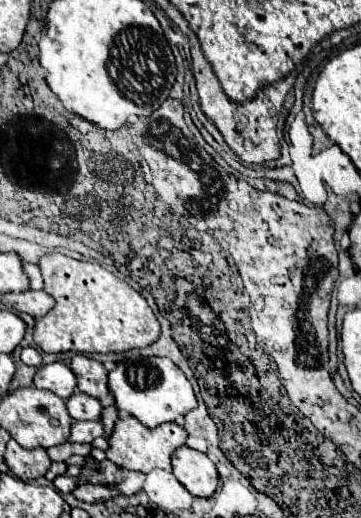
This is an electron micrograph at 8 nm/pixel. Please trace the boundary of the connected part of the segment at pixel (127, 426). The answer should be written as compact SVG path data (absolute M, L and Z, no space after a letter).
M128 415L128 417L118 419L116 429L110 437L110 449L106 451L106 457L112 463L116 463L118 467L138 471L138 473L150 473L156 467L170 471L172 469L170 457L178 447L182 447L186 443L186 437L188 437L188 433L176 423L164 423L156 429L150 429L150 427L144 427L138 419Z

